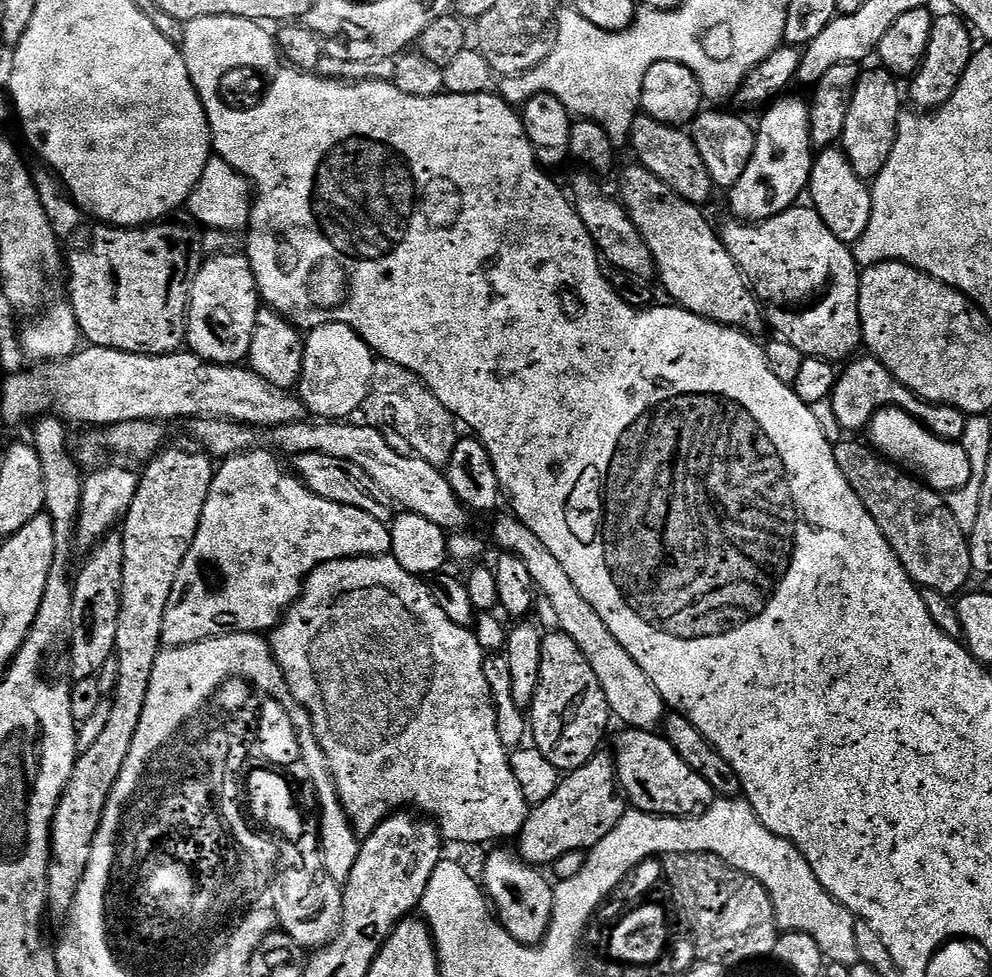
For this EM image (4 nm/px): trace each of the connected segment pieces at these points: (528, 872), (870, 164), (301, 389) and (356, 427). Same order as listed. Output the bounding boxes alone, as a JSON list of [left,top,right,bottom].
[[482,846,554,944],[838,70,902,178],[296,323,376,420],[267,419,470,530]]

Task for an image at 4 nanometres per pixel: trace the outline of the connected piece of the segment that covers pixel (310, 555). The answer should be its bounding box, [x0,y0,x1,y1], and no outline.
[162,446,392,648]

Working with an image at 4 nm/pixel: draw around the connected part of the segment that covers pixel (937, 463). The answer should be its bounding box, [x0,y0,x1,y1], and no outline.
[866,406,972,494]

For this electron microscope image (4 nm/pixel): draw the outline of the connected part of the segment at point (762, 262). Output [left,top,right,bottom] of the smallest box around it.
[719,206,862,362]

